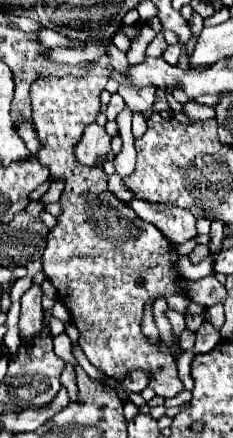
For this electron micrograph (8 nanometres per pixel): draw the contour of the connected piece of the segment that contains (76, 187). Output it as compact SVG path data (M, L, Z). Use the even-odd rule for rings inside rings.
M101 56L94 68L85 75L85 78L75 76L39 76L31 84L31 110L33 110L33 128L37 132L37 138L41 142L41 148L37 152L37 160L49 168L51 182L63 182L65 190L59 198L61 214L57 216L55 228L47 236L47 248L43 252L43 272L51 280L51 284L57 288L59 302L69 310L71 322L79 330L79 346L89 358L89 362L105 372L107 376L115 380L123 380L133 370L145 370L149 372L149 388L155 390L157 396L173 398L183 390L183 382L177 376L175 358L171 356L169 348L163 342L151 342L141 328L141 318L147 302L155 302L157 298L165 298L169 310L187 314L187 306L191 304L191 298L187 292L179 286L185 278L175 270L177 260L181 254L175 250L175 246L163 236L163 232L141 220L123 200L119 200L109 188L105 180L105 170L95 168L83 168L75 160L75 146L81 140L81 134L85 126L93 124L99 114L99 94L105 90L105 86L111 77L113 67L107 58Z

